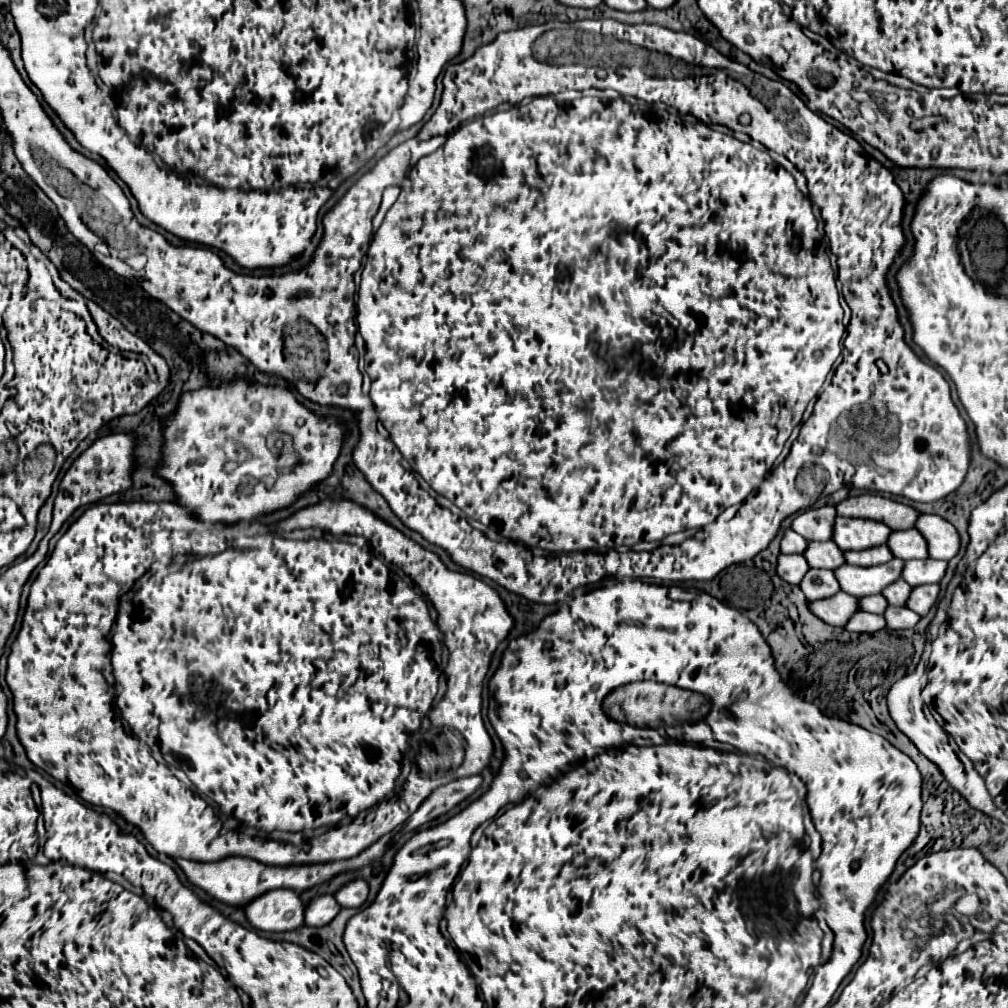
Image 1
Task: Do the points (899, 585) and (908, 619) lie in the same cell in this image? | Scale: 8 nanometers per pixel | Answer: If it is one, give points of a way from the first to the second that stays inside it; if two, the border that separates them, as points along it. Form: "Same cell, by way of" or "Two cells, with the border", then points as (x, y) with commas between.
Two cells, with the border (887, 605), (891, 605), (891, 607), (906, 606)

